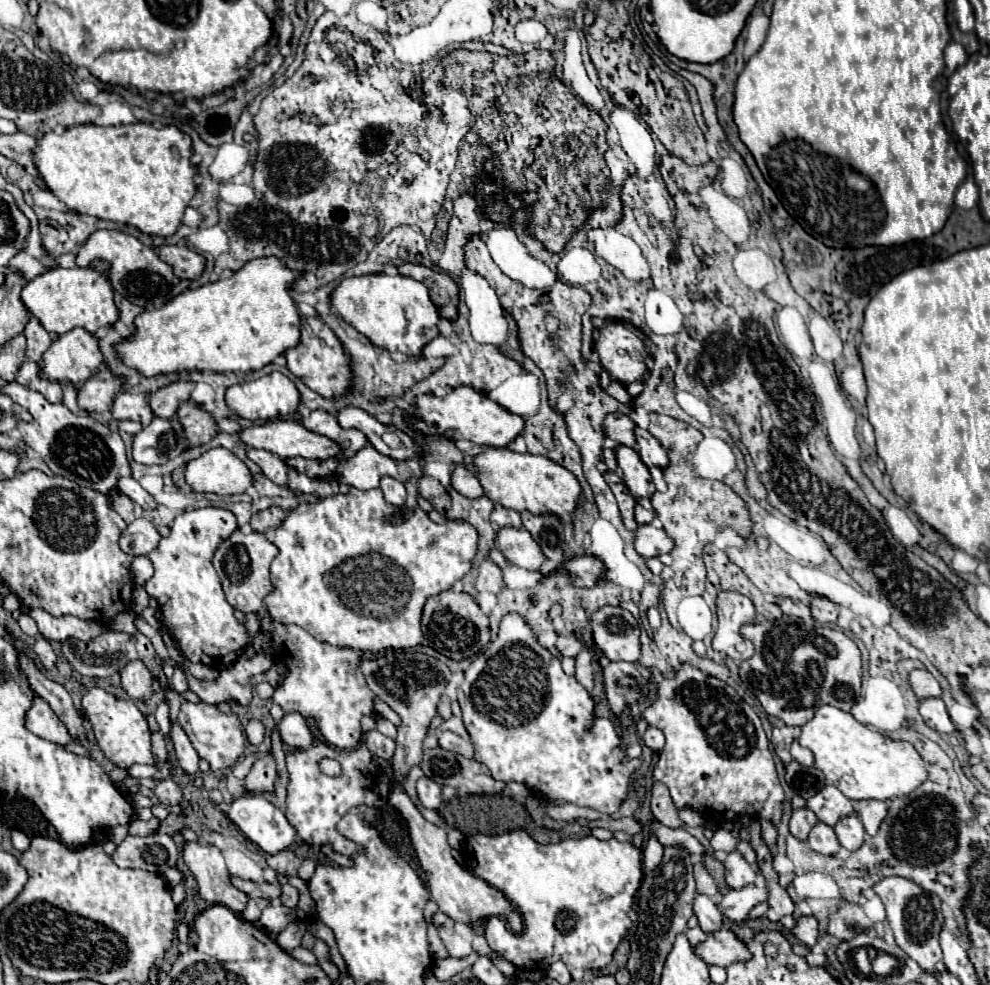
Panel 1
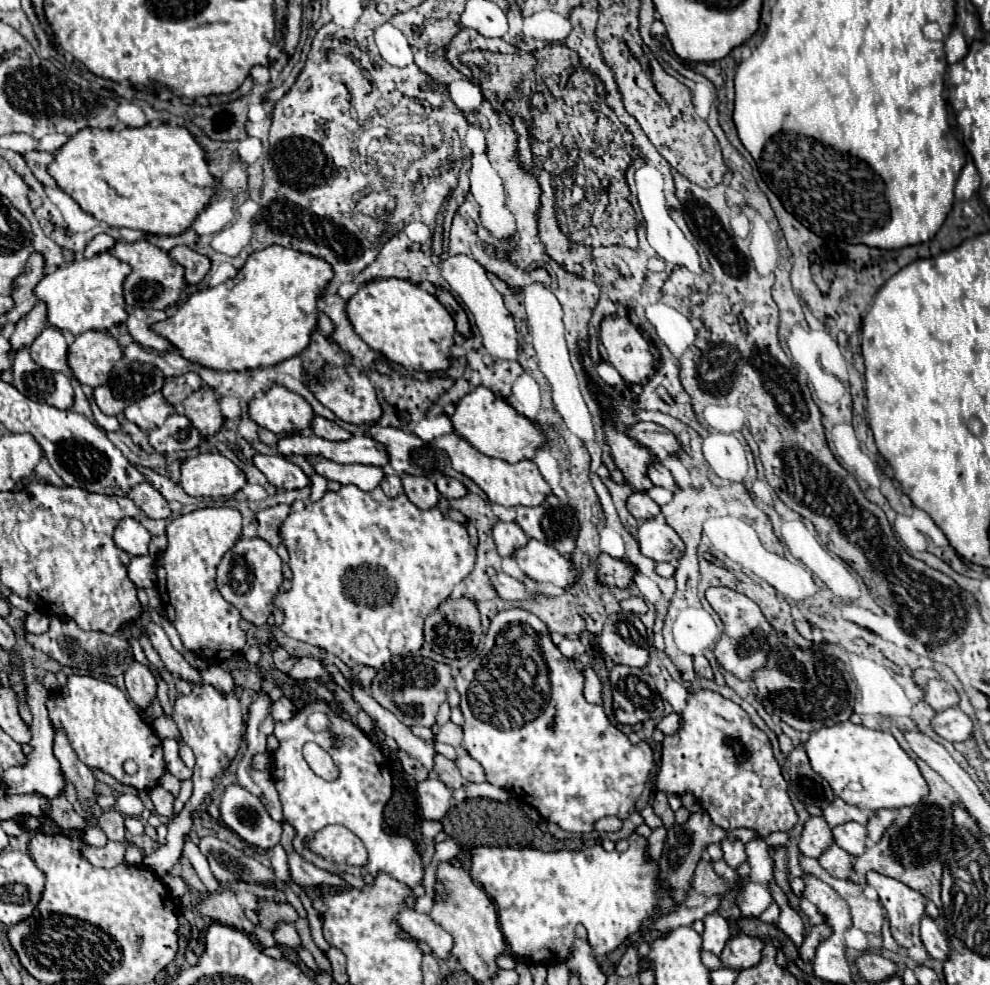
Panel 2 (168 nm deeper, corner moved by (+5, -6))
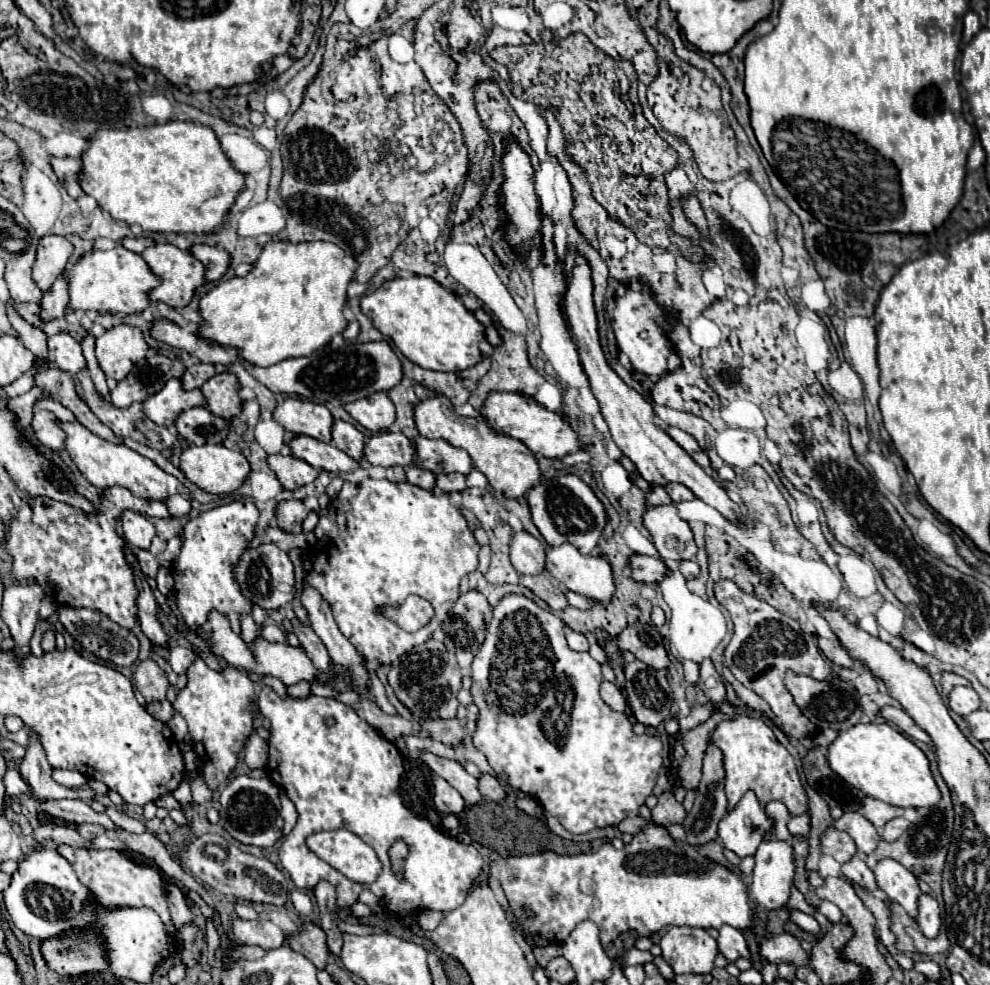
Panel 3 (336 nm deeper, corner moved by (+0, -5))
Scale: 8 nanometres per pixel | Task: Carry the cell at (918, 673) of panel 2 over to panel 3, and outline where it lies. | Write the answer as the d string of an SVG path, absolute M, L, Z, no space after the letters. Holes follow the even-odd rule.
M944 672L944 674L942 674L942 688L944 688L944 692L950 692L950 690L952 690L954 686L958 686L958 684L968 686L970 682L968 682L966 678L958 676L958 674L952 674L952 672Z

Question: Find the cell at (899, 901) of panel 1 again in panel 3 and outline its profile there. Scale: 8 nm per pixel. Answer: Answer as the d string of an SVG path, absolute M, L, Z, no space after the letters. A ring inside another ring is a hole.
M886 858L874 866L874 876L878 886L886 892L886 896L892 902L898 902L912 918L916 918L920 886L914 874L906 870L900 862Z

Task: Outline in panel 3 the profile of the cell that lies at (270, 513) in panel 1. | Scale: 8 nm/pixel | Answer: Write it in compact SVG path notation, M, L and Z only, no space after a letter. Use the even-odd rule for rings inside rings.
M292 498L292 500L286 500L286 502L278 504L276 518L278 518L278 526L284 532L290 532L290 534L302 532L302 522L304 522L306 516L308 516L308 510L302 504L302 500Z

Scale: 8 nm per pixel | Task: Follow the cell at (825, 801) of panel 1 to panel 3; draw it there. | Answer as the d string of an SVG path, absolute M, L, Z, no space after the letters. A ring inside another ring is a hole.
M866 798L860 814L864 818L868 818L876 828L882 828L888 820L892 820L896 816L902 816L904 810L898 808L898 806L890 806L886 802L882 802L882 800L876 800L876 798Z

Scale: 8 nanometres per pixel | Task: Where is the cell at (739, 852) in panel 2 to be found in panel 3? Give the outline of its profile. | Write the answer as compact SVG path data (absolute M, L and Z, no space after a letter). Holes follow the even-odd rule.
M750 790L742 796L734 810L728 810L718 826L718 836L724 848L734 850L738 856L752 856L764 836L774 828L756 794Z

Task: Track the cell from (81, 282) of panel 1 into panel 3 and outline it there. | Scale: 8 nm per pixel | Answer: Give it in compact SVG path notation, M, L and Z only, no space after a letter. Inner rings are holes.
M118 244L112 250L92 250L66 272L70 286L70 310L96 310L118 314L140 314L148 308L148 294L160 284L160 278L150 270L146 260Z

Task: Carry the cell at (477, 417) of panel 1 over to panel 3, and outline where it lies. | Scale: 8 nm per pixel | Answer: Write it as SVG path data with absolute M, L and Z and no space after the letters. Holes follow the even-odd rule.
M492 392L486 398L482 412L494 430L502 430L504 434L524 442L534 454L546 458L562 458L566 454L578 452L584 446L580 434L568 424L568 420L562 414L546 410L538 402L534 402L532 396L512 394L512 392Z

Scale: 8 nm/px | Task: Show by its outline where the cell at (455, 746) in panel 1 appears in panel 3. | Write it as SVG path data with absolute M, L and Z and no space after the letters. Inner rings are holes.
M482 774L480 776L480 790L482 794L490 800L490 802L504 802L506 800L506 792L504 788L498 784L496 778L492 778L490 774Z

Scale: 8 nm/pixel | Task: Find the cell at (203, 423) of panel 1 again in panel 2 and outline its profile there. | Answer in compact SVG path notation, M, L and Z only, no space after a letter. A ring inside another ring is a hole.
M207 387L195 391L183 403L183 415L207 439L213 437L223 425L223 417L221 417L221 411L219 411L217 403L219 401L217 401L213 389L207 389Z

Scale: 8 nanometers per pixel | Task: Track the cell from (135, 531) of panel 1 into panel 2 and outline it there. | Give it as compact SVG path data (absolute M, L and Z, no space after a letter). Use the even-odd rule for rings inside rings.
M131 517L123 519L117 525L113 539L115 539L117 547L127 551L129 555L147 555L147 547L151 541L147 529L137 519L131 519Z

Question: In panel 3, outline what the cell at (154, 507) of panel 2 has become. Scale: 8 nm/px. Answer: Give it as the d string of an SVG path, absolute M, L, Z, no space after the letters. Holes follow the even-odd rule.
M180 494L168 498L168 500L166 500L166 506L168 506L168 510L170 510L172 516L186 516L186 514L190 514L190 510L192 510L190 500L184 498L184 496L180 496Z

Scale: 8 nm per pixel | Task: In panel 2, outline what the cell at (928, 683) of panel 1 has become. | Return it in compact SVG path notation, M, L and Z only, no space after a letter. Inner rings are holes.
M931 679L927 683L927 689L925 689L925 701L929 703L931 709L935 711L943 711L947 707L955 707L957 701L959 701L959 695L957 691L945 683L943 679Z

